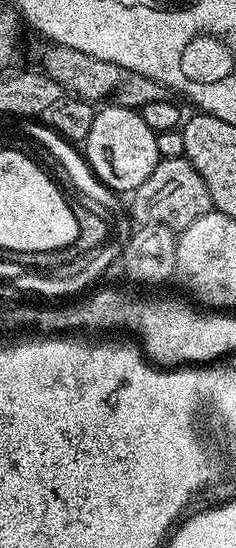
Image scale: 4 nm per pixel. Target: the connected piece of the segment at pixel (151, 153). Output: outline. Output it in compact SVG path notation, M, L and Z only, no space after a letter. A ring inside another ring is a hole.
M115 106L104 107L108 108L101 112L99 109L93 115L90 134L82 144L83 151L89 166L105 186L117 194L135 193L161 161L157 133L152 132L146 122L142 122L139 111Z

